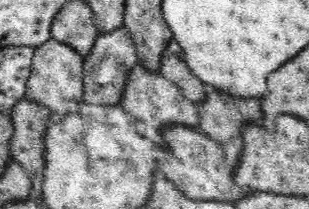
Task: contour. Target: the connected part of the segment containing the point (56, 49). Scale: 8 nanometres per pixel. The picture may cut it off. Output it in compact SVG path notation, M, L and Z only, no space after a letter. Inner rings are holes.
M50 38L43 45L35 48L25 96L48 107L52 119L61 121L63 116L68 114L68 102L83 100L82 73L82 55L70 45Z

